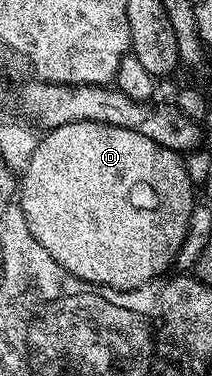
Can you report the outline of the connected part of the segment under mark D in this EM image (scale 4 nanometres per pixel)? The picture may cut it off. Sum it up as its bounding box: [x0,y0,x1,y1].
[18,121,194,289]

